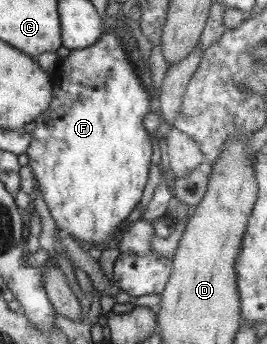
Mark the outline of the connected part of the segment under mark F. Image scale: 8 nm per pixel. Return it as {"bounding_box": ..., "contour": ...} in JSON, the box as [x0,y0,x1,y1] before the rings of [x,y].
{"bounding_box":[25,30,151,255],"contour":[[[111,30],[103,33],[95,45],[70,50],[69,56],[58,59],[52,71],[52,99],[48,108],[33,121],[35,129],[29,134],[31,144],[25,153],[56,229],[67,232],[84,245],[91,245],[87,251],[95,255],[135,209],[147,183],[151,145],[141,117],[149,111],[149,101],[129,67],[121,43],[111,35]]]}

